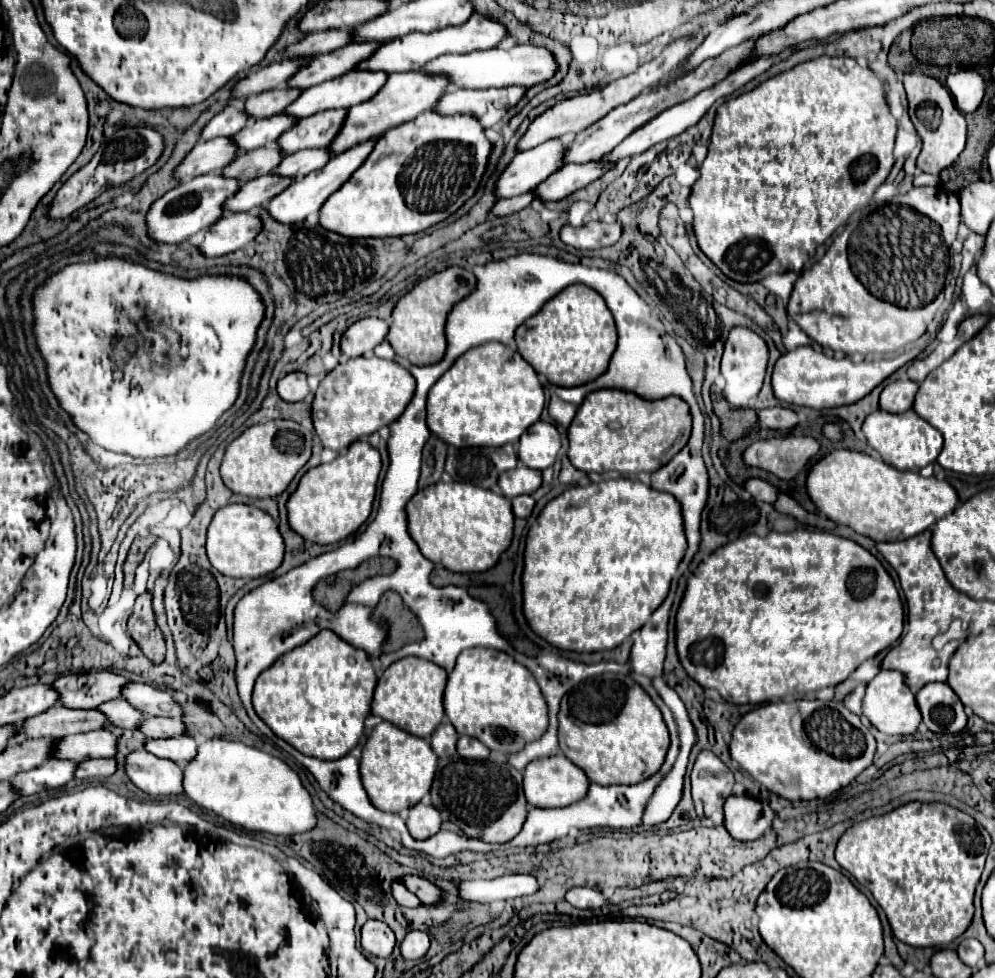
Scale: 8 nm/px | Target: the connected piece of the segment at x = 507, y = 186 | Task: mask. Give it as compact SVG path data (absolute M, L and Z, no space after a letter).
M550 139L530 151L518 153L494 185L496 199L534 191L536 185L544 181L544 177L552 175L562 167L564 153L566 147L558 139Z

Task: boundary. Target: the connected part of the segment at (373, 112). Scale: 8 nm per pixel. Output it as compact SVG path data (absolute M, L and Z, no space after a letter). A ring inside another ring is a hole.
M422 71L388 75L384 89L380 89L380 93L376 93L376 97L348 109L348 117L344 121L344 129L340 129L340 137L336 137L336 141L332 141L332 145L328 147L328 149L332 149L332 157L344 153L352 145L364 143L368 139L376 139L376 137L384 135L388 129L398 127L406 121L412 121L414 117L418 117L420 113L424 113L428 109L434 109L434 105L438 103L440 95L446 89L448 89L448 81L444 77L430 77L430 75L424 75Z

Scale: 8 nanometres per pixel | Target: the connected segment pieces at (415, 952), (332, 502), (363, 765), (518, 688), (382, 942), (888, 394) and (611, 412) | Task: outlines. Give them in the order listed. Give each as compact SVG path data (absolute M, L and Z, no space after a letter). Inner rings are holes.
M410 931L400 943L400 953L404 959L420 959L430 947L430 937L424 931Z
M356 441L332 463L308 469L286 501L292 531L318 545L332 545L352 535L372 511L380 467L380 453L368 441Z
M382 721L364 743L360 759L360 777L374 807L388 813L400 813L416 805L428 791L436 771L436 753L428 741L410 735L396 725Z
M464 649L448 675L444 713L460 735L482 741L490 751L518 753L526 743L542 737L548 727L548 709L532 673L496 649Z
M368 919L362 925L362 949L364 951L368 951L376 957L390 957L394 943L396 943L396 937L394 937L392 929L388 925L384 925L384 921Z
M910 379L894 381L894 383L886 385L884 391L880 393L880 409L890 411L890 413L908 411L914 403L916 391L918 391L918 385Z
M598 389L586 395L568 427L568 457L576 469L586 473L654 473L688 441L690 429L690 409L680 397L648 401L630 391Z

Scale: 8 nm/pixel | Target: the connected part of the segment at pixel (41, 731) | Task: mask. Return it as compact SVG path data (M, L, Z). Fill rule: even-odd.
M58 705L24 721L14 739L60 739L74 733L102 729L106 723L106 717L96 709L68 709Z

